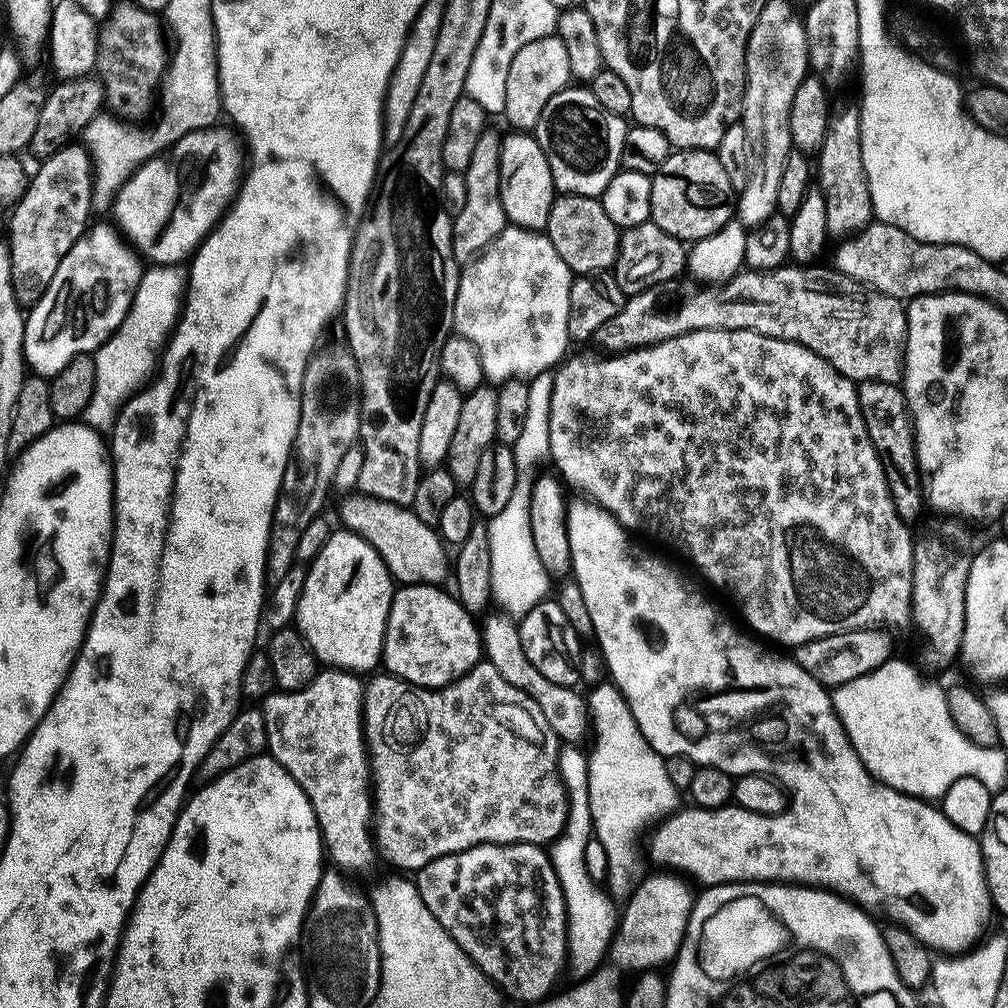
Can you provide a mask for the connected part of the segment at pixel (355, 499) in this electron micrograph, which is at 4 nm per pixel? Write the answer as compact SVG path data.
M348 494L340 504L340 520L349 532L356 532L382 558L388 571L401 585L431 584L443 585L444 551L437 529L422 522L412 512L411 507L391 504L373 496Z

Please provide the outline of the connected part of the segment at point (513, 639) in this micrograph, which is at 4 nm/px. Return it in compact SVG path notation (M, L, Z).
M503 614L495 615L489 615L489 620L482 624L482 652L487 663L492 664L494 670L498 670L498 674L502 674L506 682L510 682L510 686L518 686L526 694L530 694L534 702L538 702L538 710L546 714L546 722L550 722L561 741L580 742L580 739L590 732L590 713L585 697L579 696L575 687L558 686L550 682L550 678L538 674L538 670L534 670L530 658L526 658L522 650L519 627L509 617Z

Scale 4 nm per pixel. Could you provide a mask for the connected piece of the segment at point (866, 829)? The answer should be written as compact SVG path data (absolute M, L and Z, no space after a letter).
M583 498L584 500L576 500L567 505L568 512L568 537L570 538L570 554L572 555L572 571L571 575L574 579L574 584L580 589L582 600L586 604L586 609L590 612L590 619L593 622L593 630L595 632L595 643L598 645L598 651L604 658L606 665L607 675L610 677L611 683L615 684L620 689L621 694L624 696L625 702L628 704L628 709L631 710L633 718L636 720L636 725L642 730L642 734L648 739L648 745L661 754L680 753L683 756L688 756L689 759L697 766L711 766L727 772L729 774L739 774L745 776L746 774L763 774L770 777L775 777L777 781L790 793L790 803L784 811L777 814L777 816L763 816L762 814L754 814L745 808L737 808L735 806L725 806L723 808L697 808L695 806L689 807L689 812L684 810L677 811L675 814L670 815L655 829L656 833L652 836L652 856L660 864L665 864L665 869L679 870L681 873L689 872L696 880L701 880L701 885L711 886L714 884L742 884L745 882L759 882L762 884L791 884L793 886L815 886L817 888L825 889L829 892L834 892L838 896L843 896L845 900L851 900L853 904L864 909L865 912L872 914L876 912L885 912L889 916L893 925L907 929L913 939L919 941L925 948L931 950L936 954L964 954L969 950L977 947L978 939L976 938L983 932L984 926L987 924L988 919L994 916L994 909L992 907L992 898L988 895L988 879L984 877L984 858L980 854L980 846L975 836L967 836L962 830L958 830L958 826L954 826L944 816L943 811L939 807L931 808L931 803L925 802L923 799L907 796L904 792L899 792L898 789L892 788L888 784L881 784L877 781L876 777L868 771L868 767L862 763L860 756L852 749L851 742L848 741L848 735L844 729L844 724L838 718L836 707L832 705L832 698L829 689L825 685L819 684L814 678L810 678L810 674L806 674L806 670L802 670L802 666L798 666L795 659L788 658L788 660L760 660L760 644L761 641L755 635L749 634L739 623L735 624L734 621L728 620L728 616L691 580L688 576L683 576L678 569L672 564L667 564L660 556L655 556L652 552L643 552L636 544L631 544L628 541L629 533L626 531L623 524L616 519L612 513L607 512L603 506L596 503L591 498Z

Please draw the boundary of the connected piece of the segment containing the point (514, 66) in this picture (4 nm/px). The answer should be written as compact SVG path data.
M553 34L534 42L526 42L526 46L522 46L518 54L514 54L514 62L510 62L510 70L506 74L503 119L508 119L516 130L535 129L538 118L542 118L542 110L546 110L546 102L550 102L554 94L569 87L571 80L570 57L567 56L566 46L562 46L559 36Z

